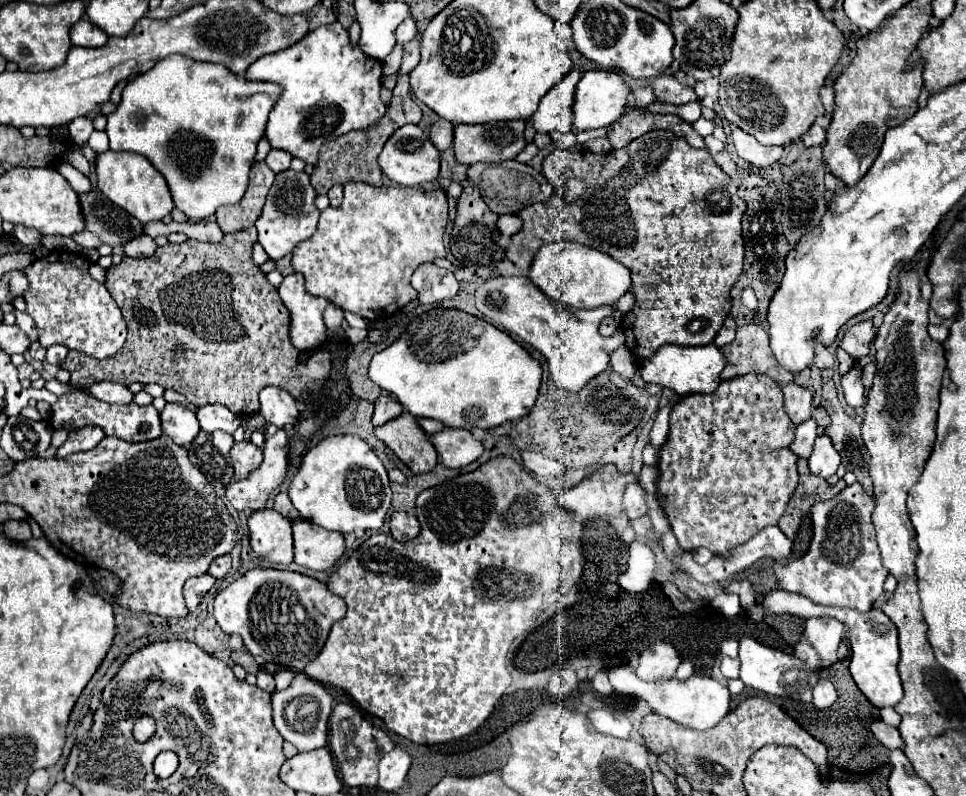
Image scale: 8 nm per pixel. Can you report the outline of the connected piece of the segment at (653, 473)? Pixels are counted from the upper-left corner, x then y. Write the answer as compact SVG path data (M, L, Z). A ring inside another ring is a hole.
M643 467L639 475L639 485L647 491L655 491L655 479L657 479L657 469L655 467Z

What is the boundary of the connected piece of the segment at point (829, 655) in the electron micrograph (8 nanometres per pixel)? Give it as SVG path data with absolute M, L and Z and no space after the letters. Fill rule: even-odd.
M817 617L817 619L809 619L805 623L803 635L821 655L823 667L829 667L835 661L839 661L837 647L843 641L843 633L845 633L845 627L841 621L831 619L831 617Z

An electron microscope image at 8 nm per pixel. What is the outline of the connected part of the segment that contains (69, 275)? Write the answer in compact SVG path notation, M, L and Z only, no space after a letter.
M51 253L49 257L35 259L23 273L29 279L25 291L27 313L37 325L39 343L43 347L61 343L95 359L113 357L123 347L127 325L121 309L107 287L89 275L89 261L85 257L75 253Z

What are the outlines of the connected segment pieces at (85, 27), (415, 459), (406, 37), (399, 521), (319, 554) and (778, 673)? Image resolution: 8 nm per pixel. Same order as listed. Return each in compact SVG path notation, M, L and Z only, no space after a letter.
M87 17L79 19L73 27L71 27L71 43L79 45L79 47L101 47L107 43L107 35L101 29L95 29L95 25L91 25L87 21Z
M409 413L375 429L379 441L383 441L413 473L429 473L437 465L437 453L419 427L417 419Z
M405 19L399 27L397 27L397 43L399 45L405 45L407 41L411 41L411 39L415 39L417 37L417 27L415 27L415 21L413 19Z
M393 513L391 515L391 535L397 539L397 541L411 541L419 535L421 527L419 527L419 521L415 515L411 513Z
M309 521L293 523L293 539L295 563L315 571L331 569L345 551L341 533L319 529L319 525L311 525Z
M743 637L739 641L739 661L741 661L741 681L747 687L757 691L777 695L777 697L791 697L797 701L811 701L813 687L817 685L817 673L811 671L801 659L795 655L787 655L777 649L769 649L757 643L753 637Z

